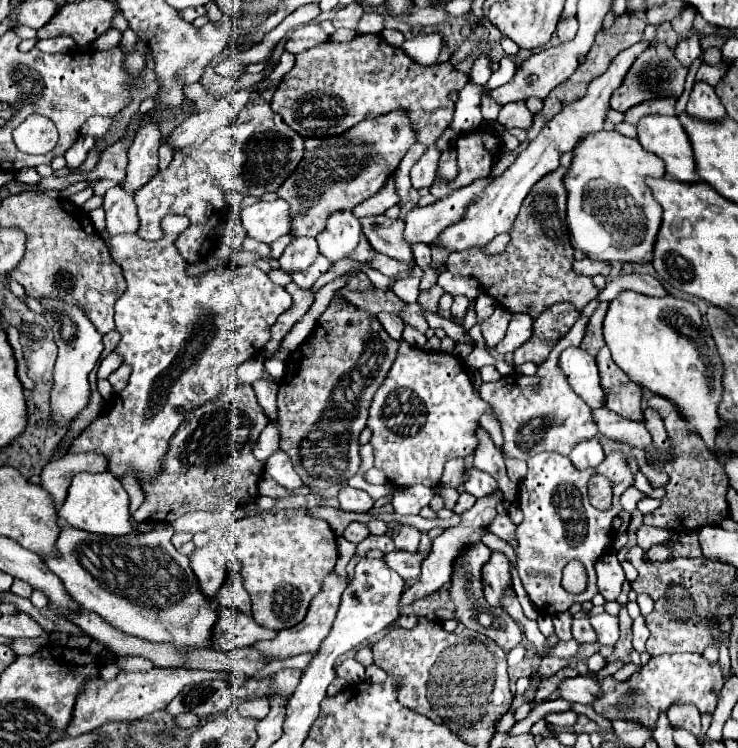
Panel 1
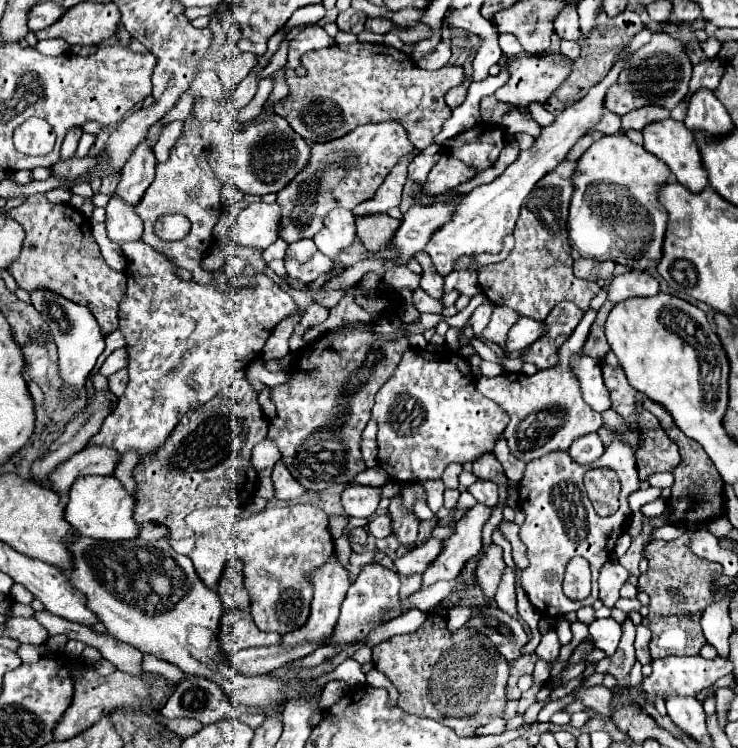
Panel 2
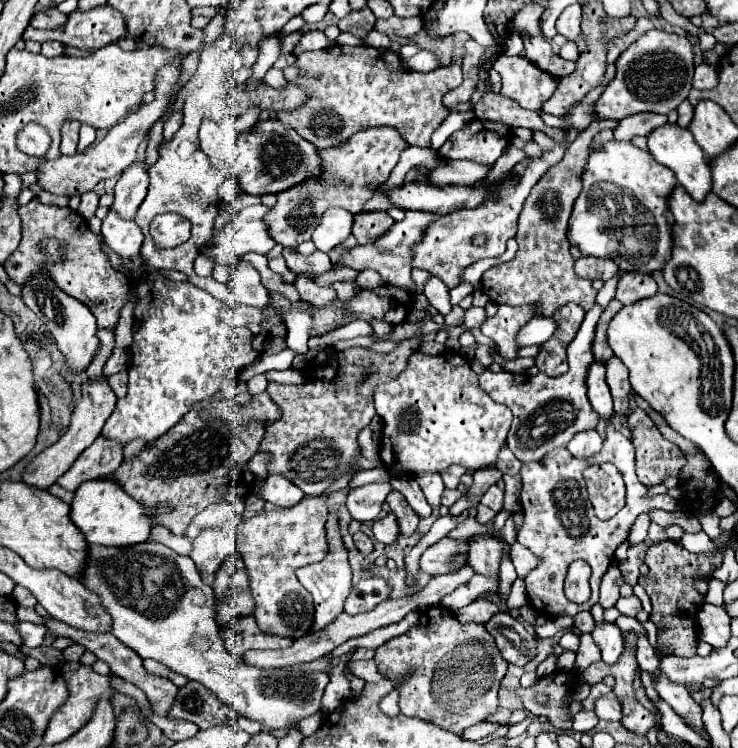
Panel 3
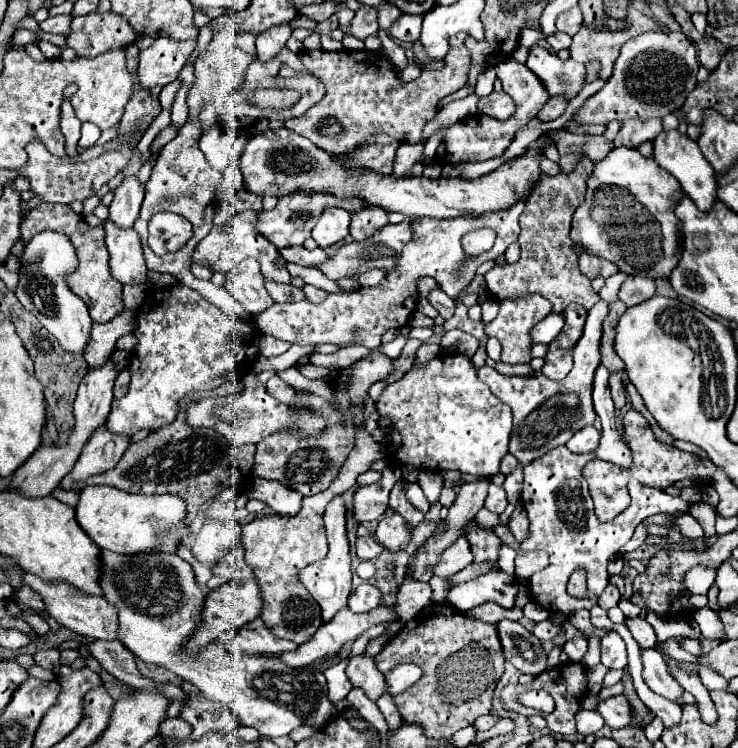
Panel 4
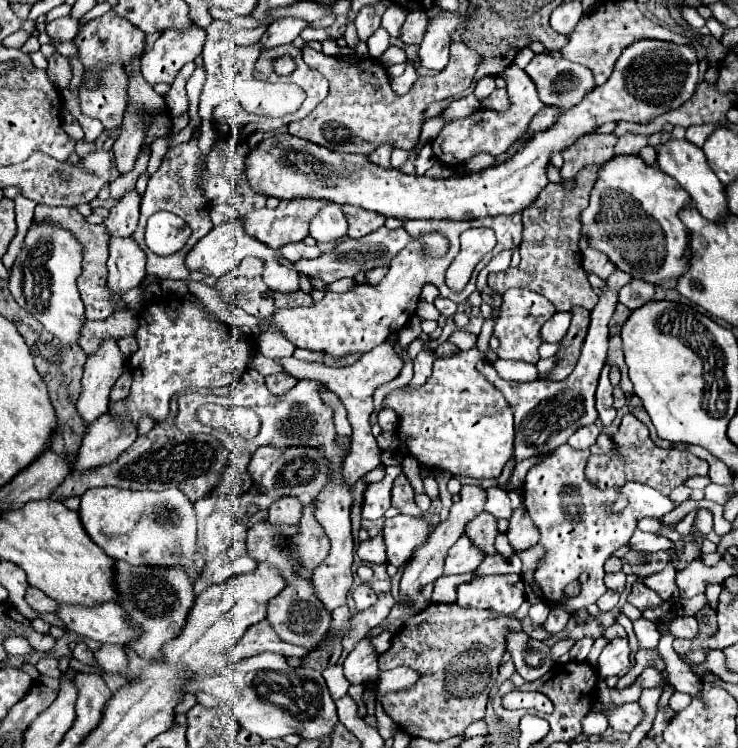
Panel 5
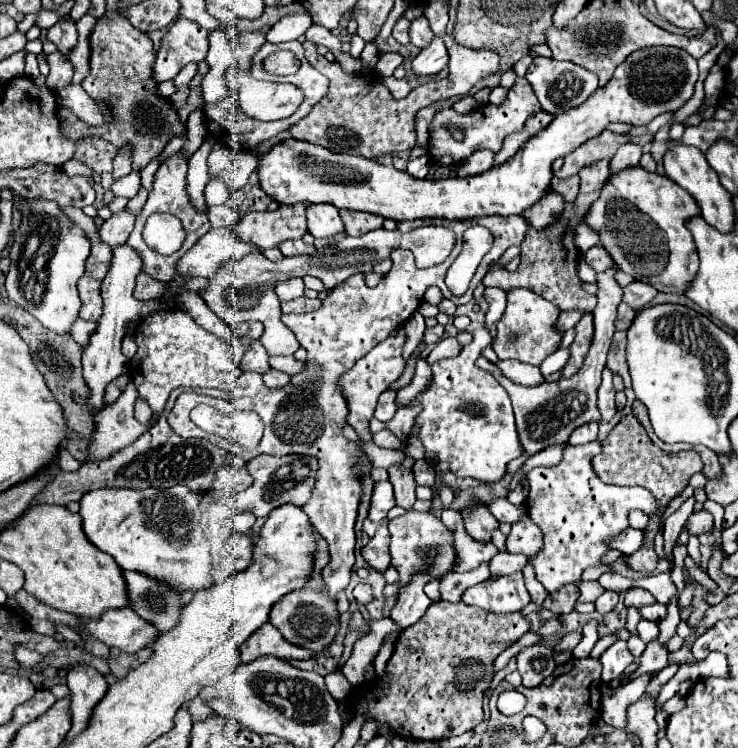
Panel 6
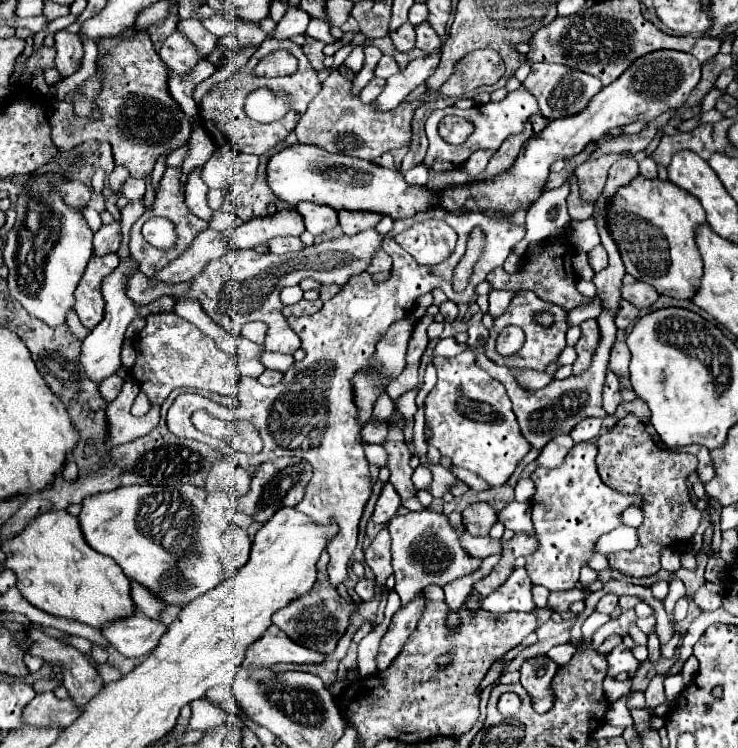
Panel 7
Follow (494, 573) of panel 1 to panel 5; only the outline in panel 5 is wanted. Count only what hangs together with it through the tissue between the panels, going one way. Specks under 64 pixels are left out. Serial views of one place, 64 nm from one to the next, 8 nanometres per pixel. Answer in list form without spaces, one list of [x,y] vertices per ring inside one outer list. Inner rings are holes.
[[[480,512],[474,520],[470,520],[470,524],[466,524],[464,528],[464,534],[486,554],[496,554],[494,538],[498,536],[498,528],[496,518],[490,516],[488,512]]]

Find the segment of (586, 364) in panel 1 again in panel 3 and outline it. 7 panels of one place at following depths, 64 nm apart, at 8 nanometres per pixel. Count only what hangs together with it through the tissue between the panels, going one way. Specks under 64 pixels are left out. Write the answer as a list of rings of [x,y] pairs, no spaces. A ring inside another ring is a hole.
[[[594,362],[590,366],[590,376],[586,382],[592,408],[608,424],[602,450],[596,456],[582,460],[582,458],[572,456],[566,448],[554,448],[542,460],[524,464],[520,470],[522,484],[524,484],[522,494],[520,494],[520,502],[524,506],[524,526],[518,532],[518,542],[542,558],[542,566],[532,570],[524,582],[526,582],[530,604],[546,616],[562,616],[562,614],[576,616],[582,610],[590,610],[598,602],[598,588],[600,588],[602,576],[612,564],[616,548],[628,540],[630,528],[640,514],[650,512],[650,510],[666,510],[666,512],[686,510],[684,502],[668,494],[648,496],[648,488],[640,484],[638,478],[634,476],[634,446],[628,438],[624,438],[614,428],[611,420],[614,414],[613,399],[604,374],[606,374],[606,366],[602,362]],[[596,462],[612,462],[614,466],[618,466],[618,470],[624,474],[624,480],[628,484],[626,506],[618,512],[618,516],[610,518],[608,522],[602,522],[594,516],[594,508],[586,496],[586,486],[582,480],[582,470]],[[574,560],[584,560],[592,568],[592,576],[590,576],[592,596],[584,604],[572,604],[564,594],[564,578],[566,578],[568,566]]]

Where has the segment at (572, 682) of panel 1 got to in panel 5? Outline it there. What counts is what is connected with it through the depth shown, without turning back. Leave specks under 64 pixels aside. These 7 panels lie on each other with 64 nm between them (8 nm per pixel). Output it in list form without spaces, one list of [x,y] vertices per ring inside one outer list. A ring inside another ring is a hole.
[[[624,704],[618,708],[610,708],[610,712],[606,712],[606,718],[614,730],[632,732],[642,722],[644,712],[640,704]]]

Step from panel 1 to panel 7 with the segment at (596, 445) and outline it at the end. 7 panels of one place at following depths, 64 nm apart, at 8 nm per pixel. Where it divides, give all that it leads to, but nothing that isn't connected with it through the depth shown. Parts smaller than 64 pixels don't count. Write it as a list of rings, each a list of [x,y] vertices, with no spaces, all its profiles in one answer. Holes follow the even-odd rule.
[[[586,418],[582,422],[578,422],[570,436],[574,438],[574,442],[588,442],[588,440],[594,440],[598,434],[600,434],[600,426],[602,426],[602,420],[600,418]]]

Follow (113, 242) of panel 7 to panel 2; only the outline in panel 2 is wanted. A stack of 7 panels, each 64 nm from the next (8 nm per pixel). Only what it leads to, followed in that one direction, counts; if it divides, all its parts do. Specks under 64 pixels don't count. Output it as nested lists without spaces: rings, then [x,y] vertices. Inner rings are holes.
[[[142,142],[134,150],[134,156],[130,156],[130,160],[126,162],[126,168],[122,168],[116,192],[128,206],[136,206],[142,200],[146,188],[154,180],[154,164],[156,158],[152,146],[148,142]]]

